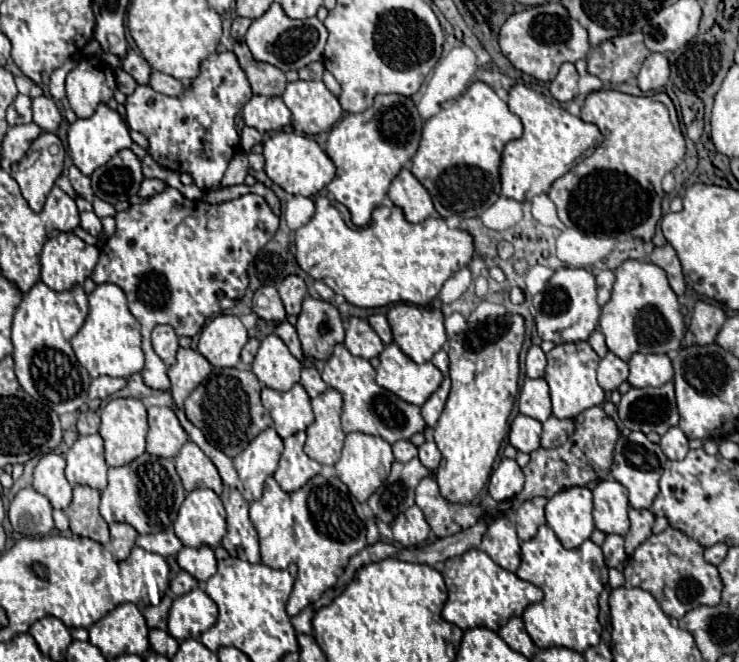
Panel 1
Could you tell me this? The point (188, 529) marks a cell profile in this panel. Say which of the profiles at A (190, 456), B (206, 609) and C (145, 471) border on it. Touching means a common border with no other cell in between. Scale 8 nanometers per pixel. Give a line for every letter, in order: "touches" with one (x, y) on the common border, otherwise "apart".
A: touches (204, 487)
B: apart
C: touches (177, 511)

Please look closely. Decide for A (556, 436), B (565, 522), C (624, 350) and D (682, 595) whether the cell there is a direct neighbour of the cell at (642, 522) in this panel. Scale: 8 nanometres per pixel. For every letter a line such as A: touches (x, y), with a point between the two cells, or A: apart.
A: apart
B: apart
C: apart
D: touches (639, 545)

